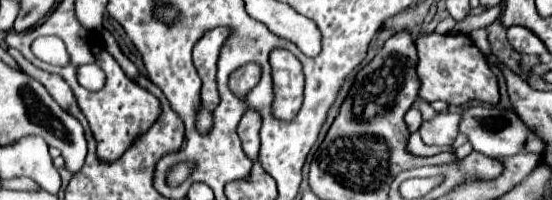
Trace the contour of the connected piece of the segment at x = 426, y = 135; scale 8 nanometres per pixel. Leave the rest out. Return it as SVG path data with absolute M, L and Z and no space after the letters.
M450 110L450 112L440 112L436 114L434 120L424 122L420 126L420 134L424 144L428 146L446 146L452 144L458 136L458 126L460 126L460 110Z

